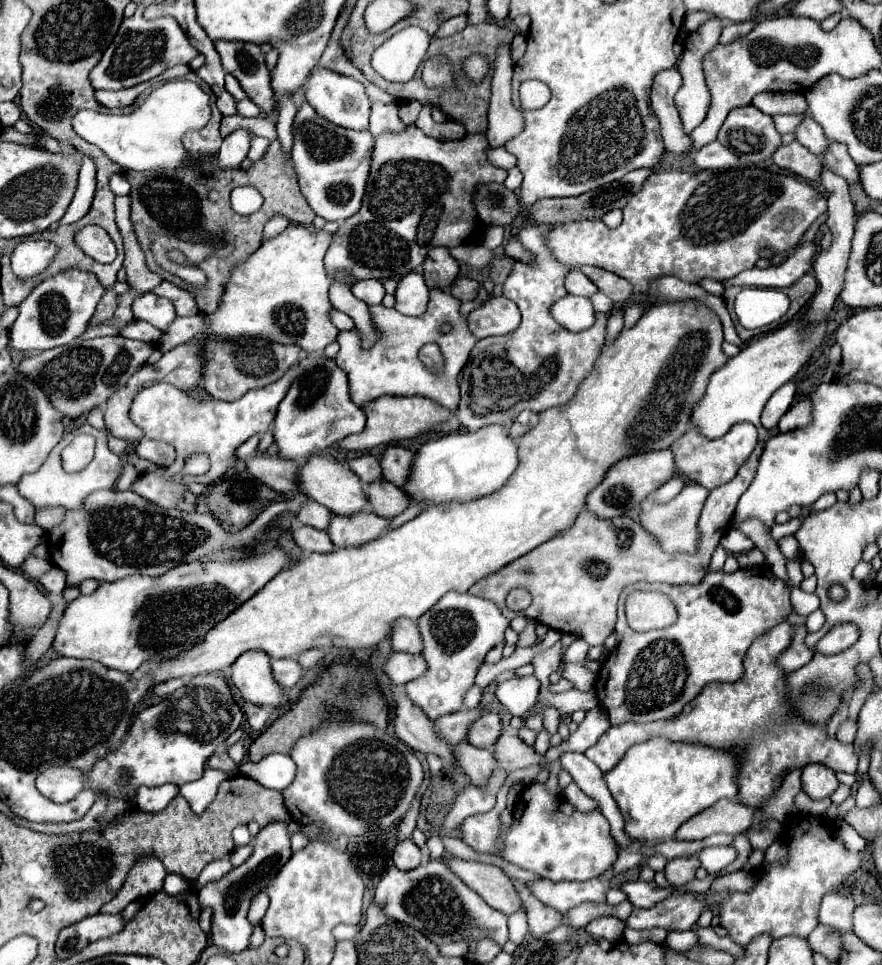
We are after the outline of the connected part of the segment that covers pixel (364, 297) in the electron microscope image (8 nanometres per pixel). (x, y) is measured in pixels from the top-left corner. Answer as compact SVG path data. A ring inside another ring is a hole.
M360 280L352 286L352 294L356 298L360 298L362 302L366 302L368 306L374 306L374 304L380 304L382 298L384 298L384 286L380 280Z

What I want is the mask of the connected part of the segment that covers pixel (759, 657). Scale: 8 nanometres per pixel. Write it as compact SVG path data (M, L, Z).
M788 622L778 624L752 642L744 658L742 680L732 684L708 684L678 716L670 720L610 726L598 740L598 746L586 750L586 756L594 760L602 772L608 772L622 760L630 746L656 736L664 736L670 742L694 742L726 752L730 748L738 748L742 750L736 774L740 800L752 808L760 808L766 802L766 798L786 776L786 770L790 772L810 762L820 762L836 772L856 774L858 756L854 752L854 744L840 744L836 736L826 736L824 726L802 720L786 700L786 672L776 664L776 658L792 644L792 638L794 626Z

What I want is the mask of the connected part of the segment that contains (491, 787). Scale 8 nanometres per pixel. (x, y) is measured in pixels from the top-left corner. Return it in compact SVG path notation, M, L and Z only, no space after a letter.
M500 770L490 778L488 788L478 788L474 784L466 786L456 796L456 802L454 802L452 810L448 812L448 816L446 816L446 820L442 824L442 830L452 832L456 828L460 828L464 818L468 818L472 814L482 814L482 812L492 810L494 804L496 804L496 792L502 788L504 780L506 780L506 772Z

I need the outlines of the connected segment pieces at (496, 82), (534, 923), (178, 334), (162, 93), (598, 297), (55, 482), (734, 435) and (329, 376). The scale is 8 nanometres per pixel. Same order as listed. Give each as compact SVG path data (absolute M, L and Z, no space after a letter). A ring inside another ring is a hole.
M500 46L494 62L492 100L488 110L488 132L486 132L492 148L504 146L508 140L518 136L524 128L522 112L512 108L510 102L512 70L514 70L514 62L510 58L510 46Z
M514 880L514 886L518 888L524 904L526 904L526 914L528 914L528 924L530 924L530 932L536 938L542 938L544 934L552 932L554 928L562 926L562 914L556 912L554 908L548 908L546 904L542 904L538 898L534 898L528 888L524 886L524 882Z
M196 314L192 318L176 318L168 332L164 332L164 336L160 338L160 350L168 352L188 340L192 340L196 334L202 334L206 328L208 316L206 314Z
M170 80L154 90L144 104L132 114L102 114L96 110L80 110L74 118L74 130L86 142L98 146L112 162L124 170L176 170L192 164L190 152L182 146L182 136L188 130L202 128L210 118L208 94L194 82Z
M596 292L590 300L592 300L592 306L594 306L596 312L604 312L604 314L608 314L608 312L614 310L612 300L608 300L608 296L604 296L602 292Z
M82 424L82 426L78 426L76 430L72 430L68 436L64 436L64 438L54 446L54 450L50 452L48 460L42 464L42 468L40 468L38 472L26 474L26 476L20 480L18 490L20 490L20 494L22 494L24 498L28 498L28 500L34 504L36 510L40 510L40 508L54 508L54 506L60 506L60 508L64 508L64 510L76 510L76 508L80 508L80 504L84 504L84 500L86 500L88 494L92 494L92 492L96 492L96 490L112 488L112 486L116 484L118 476L120 476L120 468L122 468L122 466L120 466L120 458L118 458L114 452L110 452L108 446L106 446L106 432L104 432L104 430L96 430L96 428L92 428L90 424ZM82 432L84 432L84 434L92 434L92 436L96 438L96 454L94 454L94 460L92 460L84 470L68 474L68 472L62 470L60 452L72 442L74 436L78 436L78 434L82 434Z
M740 422L732 426L722 438L716 440L708 440L696 428L690 428L680 440L676 440L676 444L672 444L678 472L708 490L730 482L754 448L756 448L756 426L750 422Z
M302 354L300 376L294 380L286 398L280 402L272 426L278 454L290 460L308 460L310 456L330 448L340 438L360 434L364 424L364 410L350 400L346 374L336 366L336 362L322 354Z

